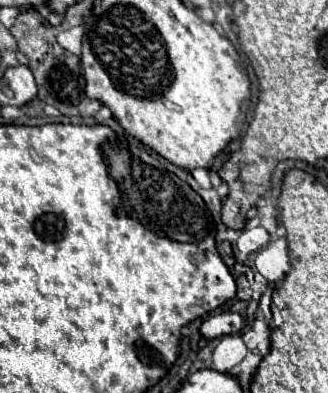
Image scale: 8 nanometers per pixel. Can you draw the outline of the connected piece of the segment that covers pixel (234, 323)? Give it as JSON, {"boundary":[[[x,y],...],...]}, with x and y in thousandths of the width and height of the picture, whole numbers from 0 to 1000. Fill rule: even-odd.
{"boundary":[[[662,796],[613,822],[607,847],[631,868],[643,868],[698,847],[723,847],[735,832],[741,832],[741,807],[729,796]]]}

